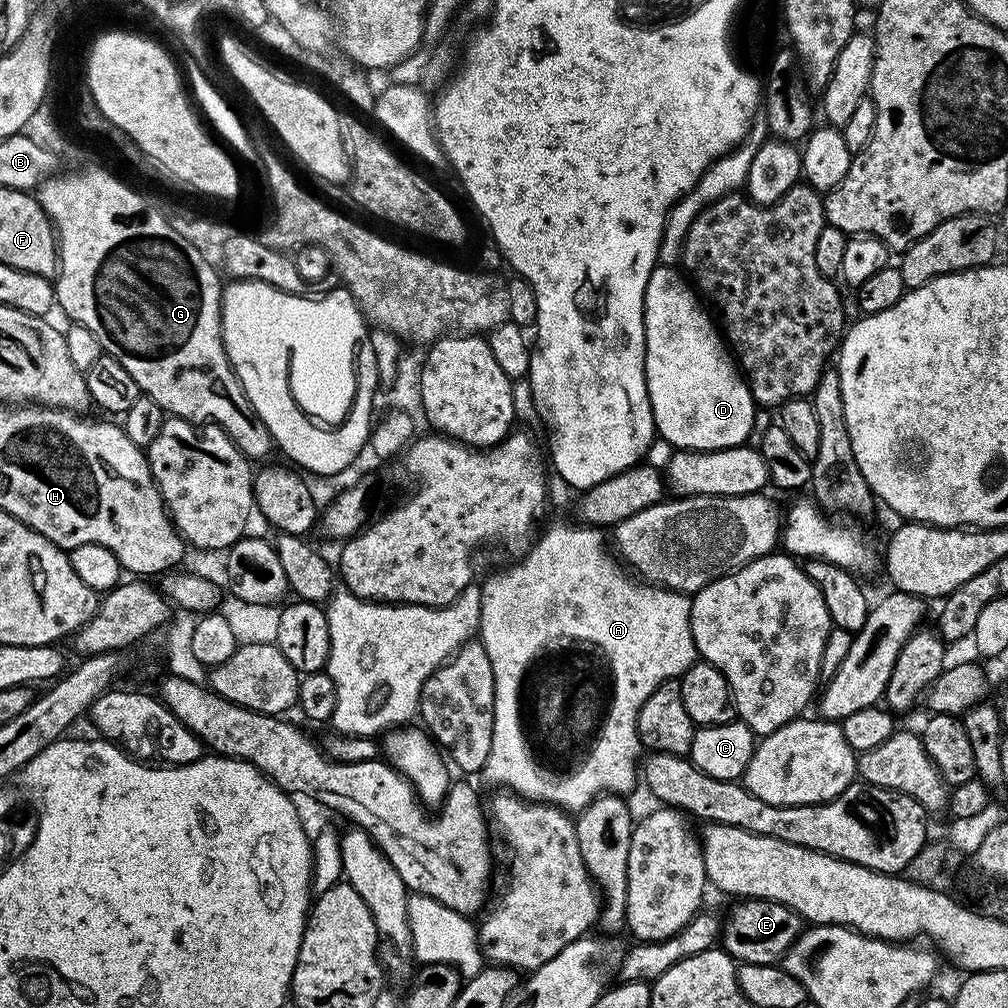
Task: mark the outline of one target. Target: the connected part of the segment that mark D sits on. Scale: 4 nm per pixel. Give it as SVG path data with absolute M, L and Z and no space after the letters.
M672 266L655 268L644 295L644 369L659 439L689 452L741 447L756 424L758 405L709 309L675 271Z

